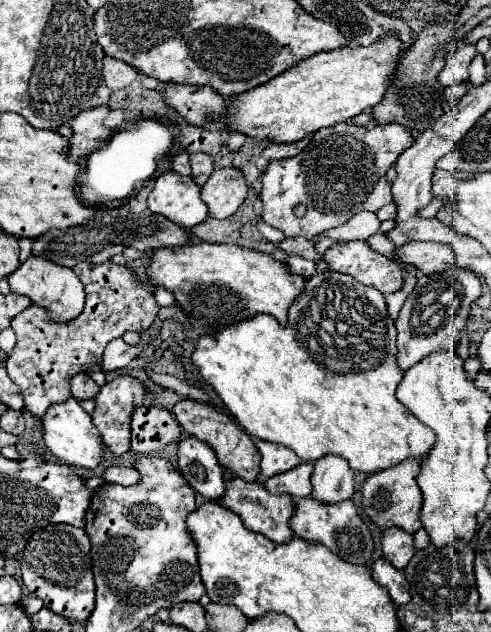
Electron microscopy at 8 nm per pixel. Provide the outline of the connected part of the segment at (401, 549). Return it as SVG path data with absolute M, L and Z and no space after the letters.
M390 528L382 536L382 556L398 570L402 570L414 556L414 538L400 528Z

